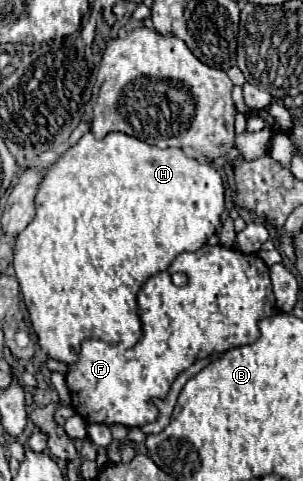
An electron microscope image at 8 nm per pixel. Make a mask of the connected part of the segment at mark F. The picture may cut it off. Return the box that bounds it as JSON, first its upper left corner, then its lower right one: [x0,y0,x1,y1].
[66,246,276,428]

